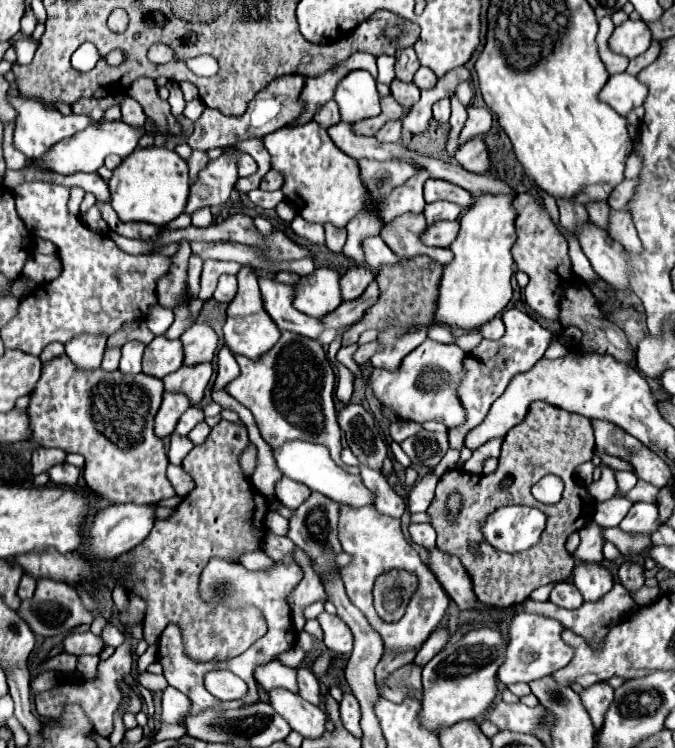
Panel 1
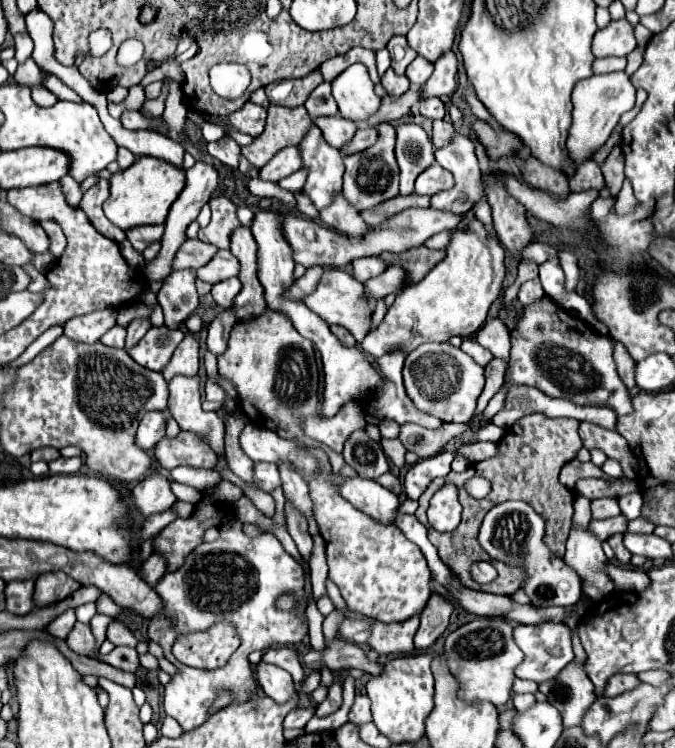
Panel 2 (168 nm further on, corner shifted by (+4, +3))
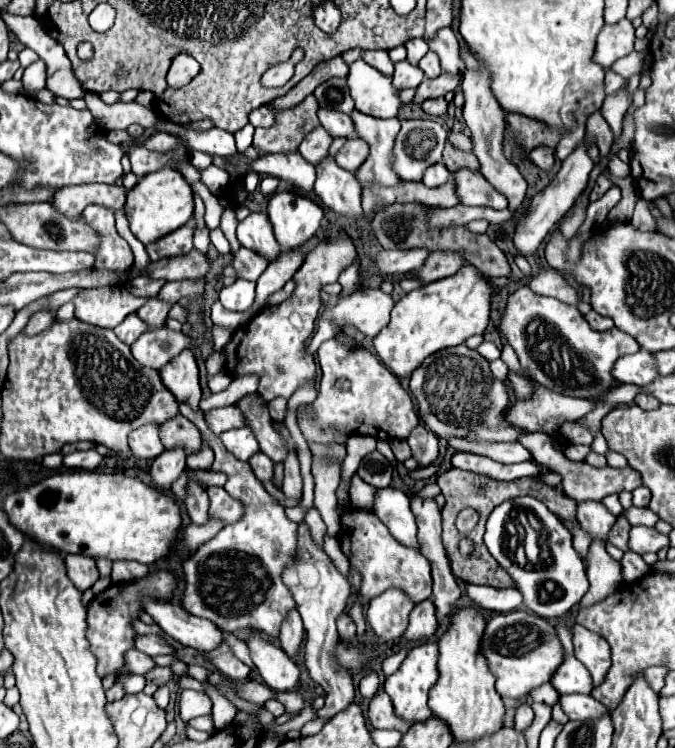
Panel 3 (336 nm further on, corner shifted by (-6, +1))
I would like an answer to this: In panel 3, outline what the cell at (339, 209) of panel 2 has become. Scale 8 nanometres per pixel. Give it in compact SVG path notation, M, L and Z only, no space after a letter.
M322 159L322 163L316 167L316 173L318 173L318 179L316 179L314 191L316 191L320 203L326 209L330 209L336 215L346 217L346 219L352 219L352 217L360 217L362 215L362 187L358 185L358 179L356 179L354 173L344 171L332 159Z

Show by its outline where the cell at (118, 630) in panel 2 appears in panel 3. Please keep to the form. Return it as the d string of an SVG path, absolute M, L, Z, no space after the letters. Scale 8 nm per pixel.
M138 635L134 637L134 647L146 655L170 655L174 649L160 635Z

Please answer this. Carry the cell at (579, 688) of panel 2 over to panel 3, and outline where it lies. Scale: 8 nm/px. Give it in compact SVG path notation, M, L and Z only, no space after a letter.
M574 625L572 629L576 659L584 663L584 667L590 671L592 685L598 687L602 685L602 681L606 679L606 671L610 669L610 647L600 635L580 625Z

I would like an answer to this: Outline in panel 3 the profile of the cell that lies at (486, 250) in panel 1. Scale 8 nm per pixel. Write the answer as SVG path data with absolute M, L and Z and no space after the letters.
M464 265L458 273L452 277L446 277L442 281L428 283L420 289L414 289L406 293L400 301L396 301L392 309L392 319L386 329L382 329L376 339L374 339L374 349L380 357L380 361L396 375L396 377L410 377L412 371L432 353L444 349L444 347L454 347L464 343L472 335L482 335L484 329L488 327L490 321L490 299L492 299L492 287L490 281L478 273L474 265Z

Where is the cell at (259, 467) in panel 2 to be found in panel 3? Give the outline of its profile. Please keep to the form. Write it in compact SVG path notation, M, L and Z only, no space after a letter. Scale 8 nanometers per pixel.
M256 453L248 463L252 465L254 475L258 475L258 479L260 479L262 483L272 481L272 477L274 477L274 463L272 463L272 459L270 459L268 455Z

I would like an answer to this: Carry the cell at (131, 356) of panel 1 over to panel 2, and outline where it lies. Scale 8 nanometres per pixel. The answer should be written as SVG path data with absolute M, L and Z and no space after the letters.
M138 317L138 319L132 319L130 325L128 325L128 335L126 335L126 349L130 349L132 345L136 345L144 335L146 331L150 329L150 319L148 317Z

